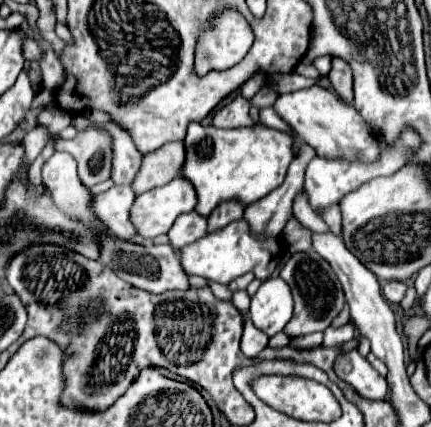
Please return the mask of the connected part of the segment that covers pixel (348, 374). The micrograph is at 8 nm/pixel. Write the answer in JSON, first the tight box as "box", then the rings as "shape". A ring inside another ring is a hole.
{"box":[333,349,387,399],"shape":[[[357,349],[341,353],[333,369],[339,379],[349,383],[359,395],[367,399],[385,399],[387,393],[387,381],[371,367],[371,363],[359,355]]]}

